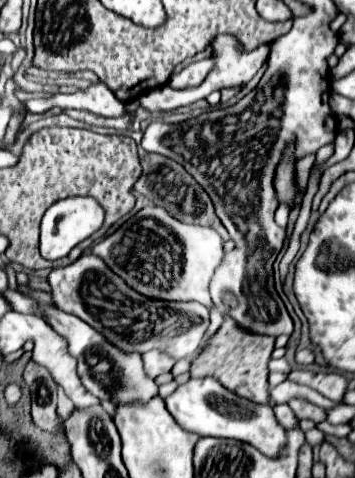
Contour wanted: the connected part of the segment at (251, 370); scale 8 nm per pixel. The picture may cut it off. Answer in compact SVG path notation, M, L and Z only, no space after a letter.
M225 315L225 323L217 329L215 335L207 339L207 343L199 349L199 353L191 359L191 377L213 377L229 391L255 401L267 403L269 401L269 385L267 385L267 363L271 351L275 347L275 337L269 335L255 335L237 325L229 315Z

